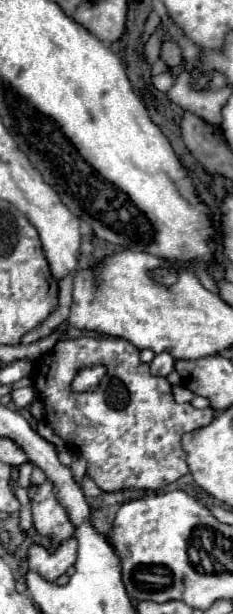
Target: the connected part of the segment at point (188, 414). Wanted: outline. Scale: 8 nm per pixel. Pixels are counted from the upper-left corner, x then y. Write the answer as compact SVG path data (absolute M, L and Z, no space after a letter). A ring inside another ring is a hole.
M79 337L79 339L61 339L49 357L49 367L41 373L43 383L33 383L39 399L45 405L45 421L57 437L61 437L69 451L79 453L87 461L87 473L105 493L115 491L159 491L165 485L183 477L189 469L185 463L185 451L181 449L181 435L193 431L201 425L207 425L215 411L213 409L195 409L191 403L175 403L171 397L171 385L165 377L153 377L149 365L141 363L139 349L125 339L117 337ZM95 365L105 365L107 375L99 381L99 387L87 393L77 393L71 389L71 381L81 369Z

